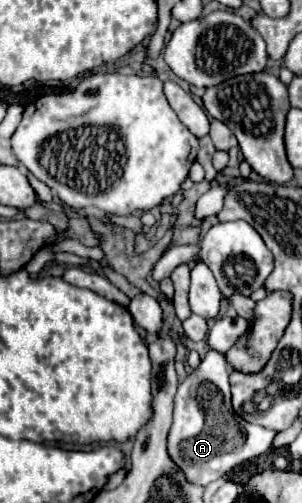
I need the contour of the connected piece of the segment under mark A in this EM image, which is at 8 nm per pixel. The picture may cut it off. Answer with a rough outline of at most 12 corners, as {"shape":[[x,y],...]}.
{"shape":[[219,352],[179,384],[169,458],[209,486],[265,454],[275,430],[231,406]]}

